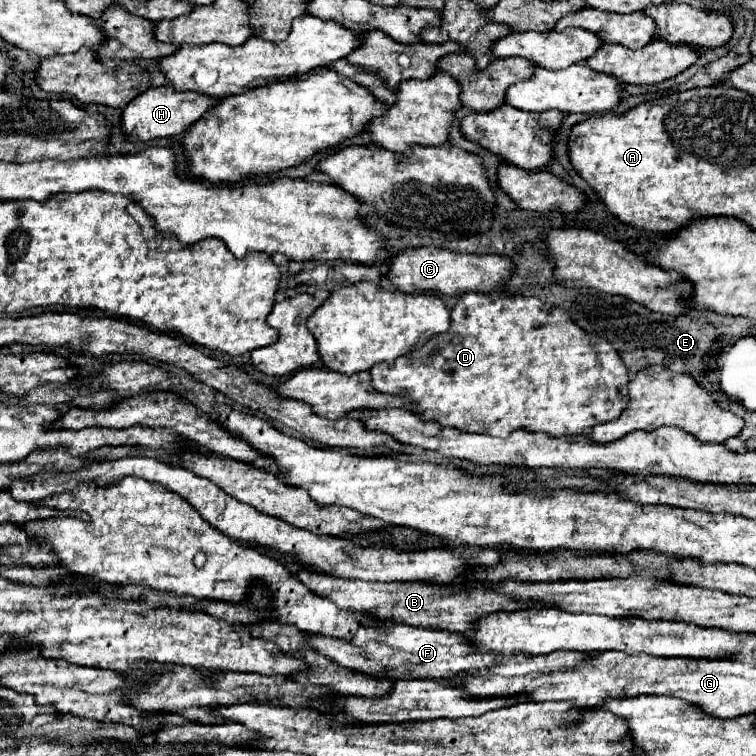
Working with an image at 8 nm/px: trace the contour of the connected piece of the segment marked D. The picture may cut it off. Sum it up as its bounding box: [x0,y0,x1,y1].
[370,292,628,438]

